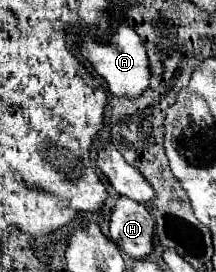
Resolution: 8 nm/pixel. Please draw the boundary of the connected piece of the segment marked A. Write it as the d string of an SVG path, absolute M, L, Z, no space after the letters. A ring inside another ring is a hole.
M121 24L117 28L117 32L113 32L109 42L83 42L79 46L79 50L93 64L95 72L105 78L105 82L109 86L109 92L113 96L137 98L149 86L151 70L149 70L145 44L143 44L143 40L139 40L137 32L133 28L129 28L127 24Z

